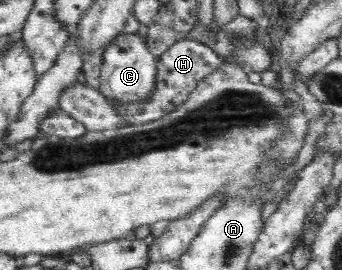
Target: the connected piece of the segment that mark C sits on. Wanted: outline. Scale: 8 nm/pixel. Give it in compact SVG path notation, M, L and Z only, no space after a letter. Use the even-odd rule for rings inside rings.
M119 34L108 44L103 56L98 90L108 100L123 104L136 104L149 99L154 92L157 75L157 59L139 34Z

